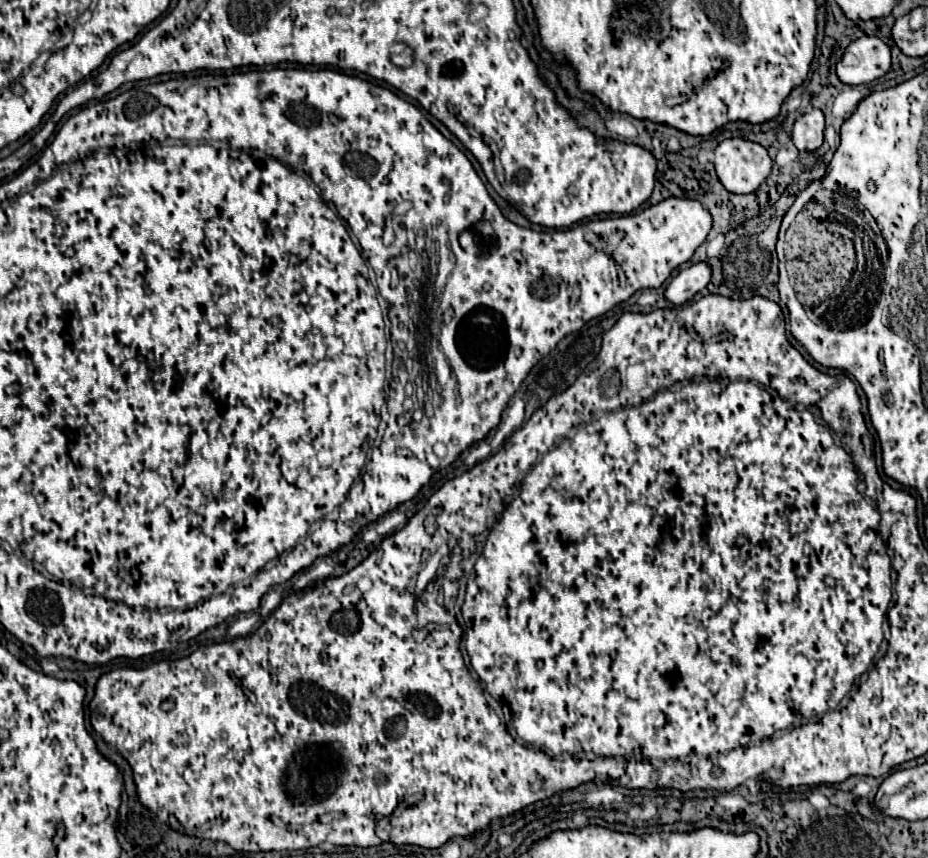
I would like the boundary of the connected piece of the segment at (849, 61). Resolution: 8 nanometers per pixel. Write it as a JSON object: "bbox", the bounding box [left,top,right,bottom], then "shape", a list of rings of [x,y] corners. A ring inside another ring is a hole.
{"bbox":[837,37,891,85],"shape":[[[879,37],[855,39],[837,63],[837,77],[847,85],[861,85],[883,77],[891,67],[889,47]]]}

